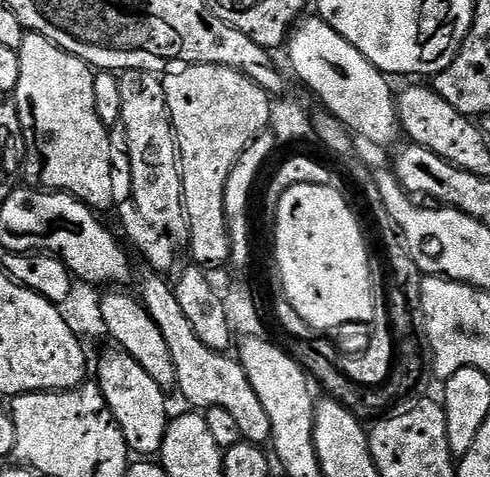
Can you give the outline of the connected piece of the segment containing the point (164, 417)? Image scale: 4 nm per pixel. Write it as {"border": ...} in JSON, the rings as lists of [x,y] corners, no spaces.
{"border":[[[112,350],[102,357],[97,367],[96,378],[103,397],[113,411],[113,420],[119,425],[130,452],[137,457],[156,456],[163,445],[165,430],[171,418],[171,412],[165,408],[166,392],[155,385],[155,381],[151,381],[143,365],[139,365],[139,361],[135,361],[125,350]]]}

